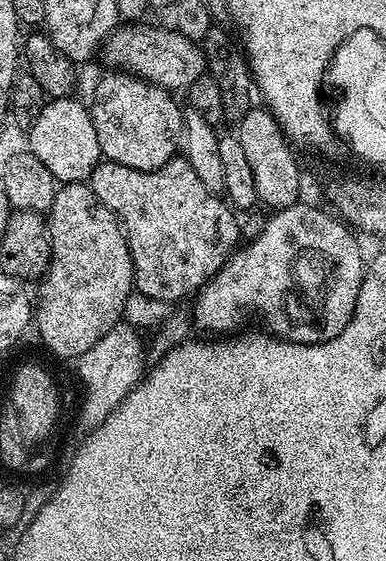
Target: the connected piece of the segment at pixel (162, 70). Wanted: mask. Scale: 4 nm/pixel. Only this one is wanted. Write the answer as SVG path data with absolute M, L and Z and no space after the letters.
M123 23L115 32L103 42L101 58L115 71L137 77L141 81L148 81L168 91L186 90L198 77L204 76L207 68L207 59L203 50L194 41L181 35L173 27L154 29L144 23Z

